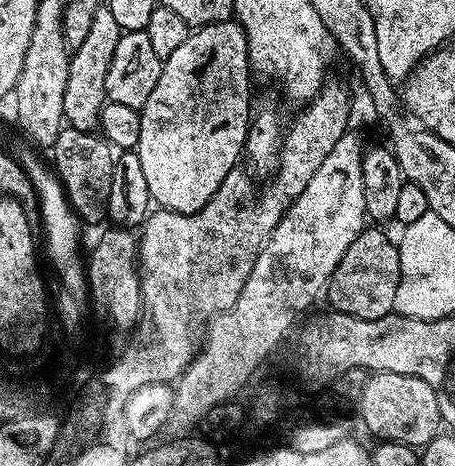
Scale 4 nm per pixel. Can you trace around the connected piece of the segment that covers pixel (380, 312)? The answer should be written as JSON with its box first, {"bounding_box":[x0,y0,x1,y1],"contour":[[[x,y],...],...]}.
{"bounding_box":[327,226,401,319],"contour":[[[366,226],[365,230],[359,233],[359,237],[355,237],[355,241],[351,241],[351,249],[347,249],[347,253],[343,253],[343,261],[339,261],[339,265],[333,270],[333,276],[329,278],[327,284],[328,306],[332,310],[360,319],[378,319],[384,315],[394,314],[395,289],[399,285],[401,262],[397,252],[397,243],[389,240],[388,233],[380,231],[377,227],[380,226]]]}

